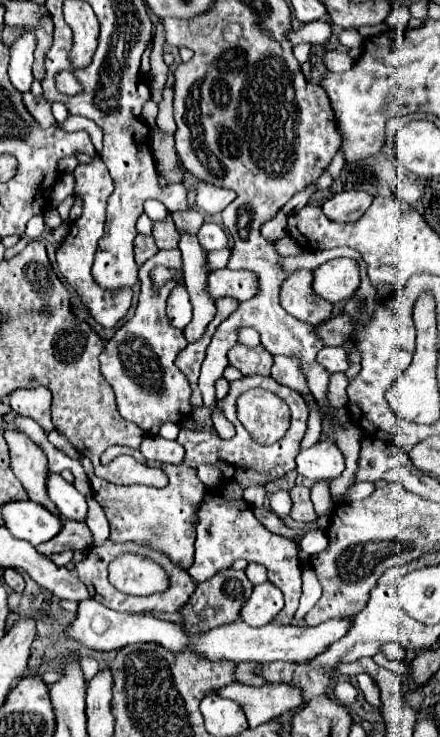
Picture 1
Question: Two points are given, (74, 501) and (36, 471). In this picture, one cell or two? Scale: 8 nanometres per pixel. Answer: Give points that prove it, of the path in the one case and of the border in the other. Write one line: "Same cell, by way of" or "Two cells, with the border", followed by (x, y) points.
Two cells, with the border (49, 471), (46, 480), (46, 488), (48, 491), (49, 501), (52, 501), (53, 505), (56, 505), (56, 508), (59, 510), (59, 515)

